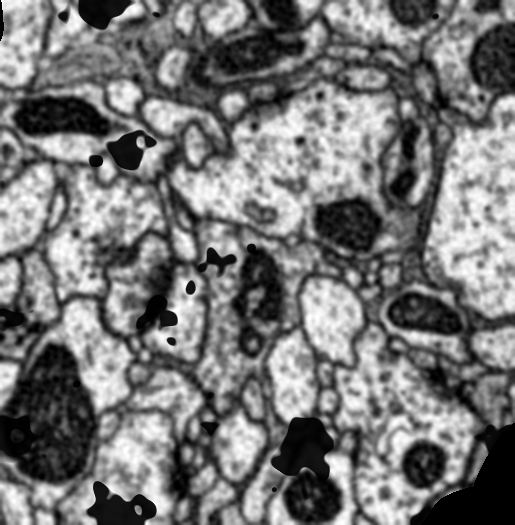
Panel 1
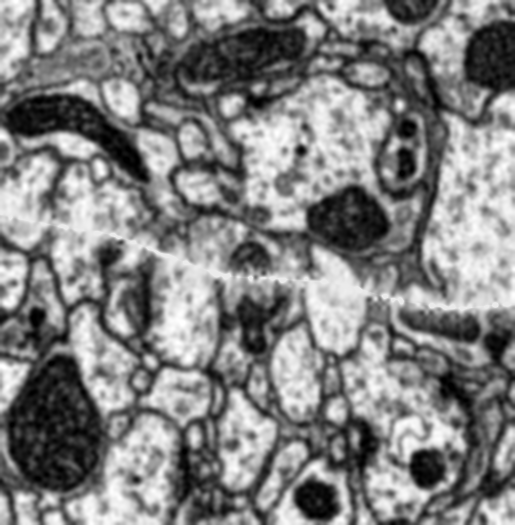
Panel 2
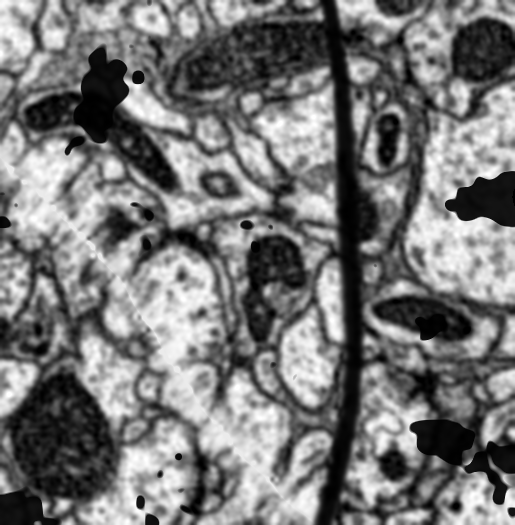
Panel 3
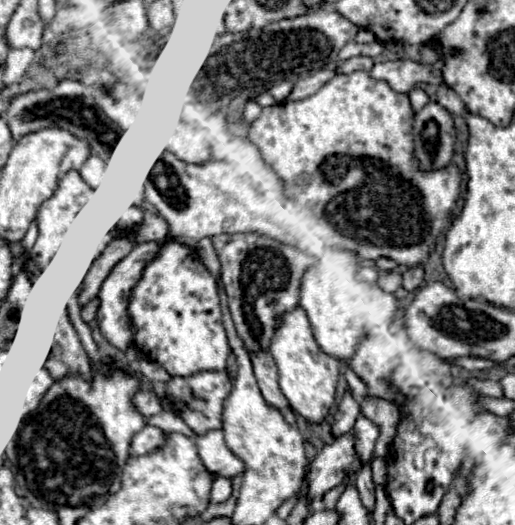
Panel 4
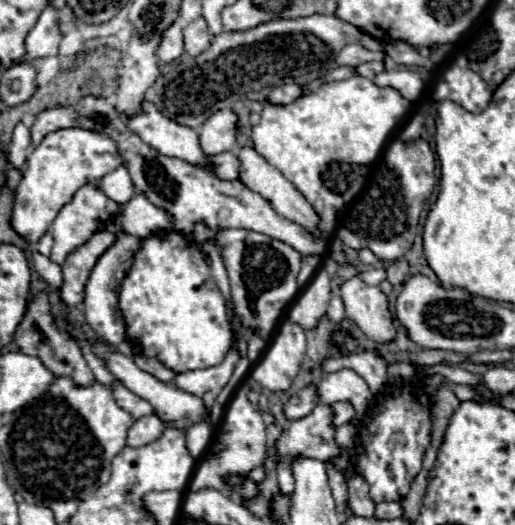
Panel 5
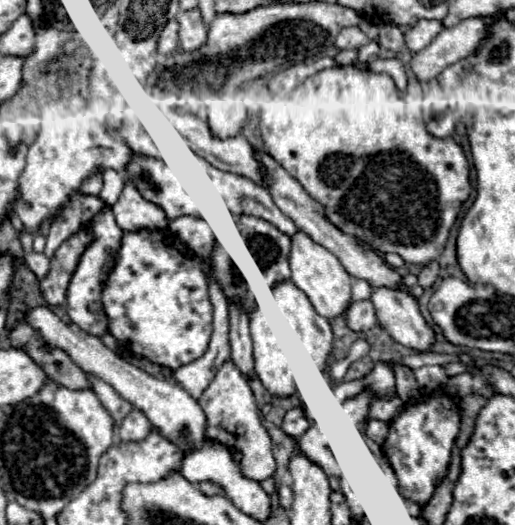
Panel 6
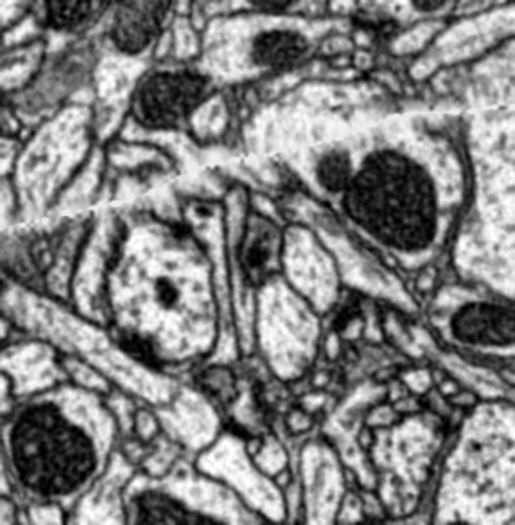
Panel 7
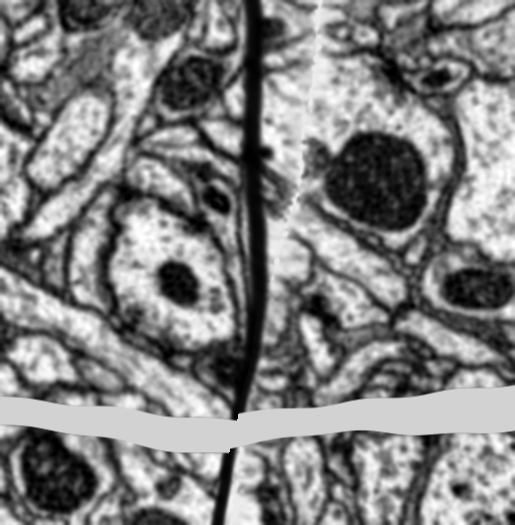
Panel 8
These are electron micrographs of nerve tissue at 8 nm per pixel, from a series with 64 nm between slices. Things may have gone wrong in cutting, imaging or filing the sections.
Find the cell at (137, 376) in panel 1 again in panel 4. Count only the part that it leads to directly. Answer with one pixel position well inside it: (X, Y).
(148, 406)

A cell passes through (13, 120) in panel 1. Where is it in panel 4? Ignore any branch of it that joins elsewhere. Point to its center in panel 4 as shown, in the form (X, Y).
(203, 202)

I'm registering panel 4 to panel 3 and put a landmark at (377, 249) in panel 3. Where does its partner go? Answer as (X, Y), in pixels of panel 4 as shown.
(416, 254)

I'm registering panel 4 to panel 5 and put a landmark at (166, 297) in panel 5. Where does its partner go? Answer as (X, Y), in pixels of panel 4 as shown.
(165, 299)

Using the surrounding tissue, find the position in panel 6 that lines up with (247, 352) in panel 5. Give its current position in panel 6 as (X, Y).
(232, 346)

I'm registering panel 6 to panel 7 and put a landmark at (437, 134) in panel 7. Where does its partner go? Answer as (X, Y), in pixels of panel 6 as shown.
(443, 132)

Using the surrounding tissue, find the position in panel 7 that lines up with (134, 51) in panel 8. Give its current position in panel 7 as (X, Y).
(111, 64)

